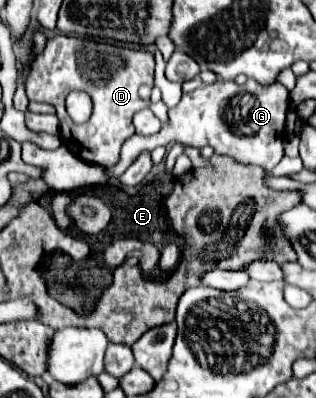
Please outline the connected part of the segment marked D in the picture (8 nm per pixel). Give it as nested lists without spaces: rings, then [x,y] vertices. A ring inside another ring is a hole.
[[[56,34],[32,62],[26,78],[26,96],[30,102],[46,102],[56,108],[60,118],[60,138],[72,152],[86,162],[108,168],[118,164],[122,144],[134,134],[132,116],[150,104],[152,86],[154,54]],[[72,90],[86,90],[94,98],[94,114],[88,124],[76,126],[64,108],[64,100]]]

